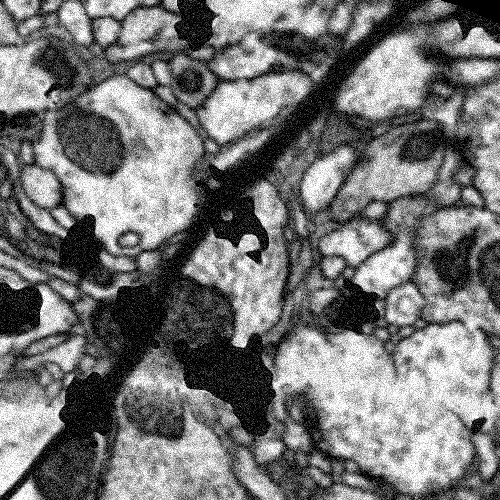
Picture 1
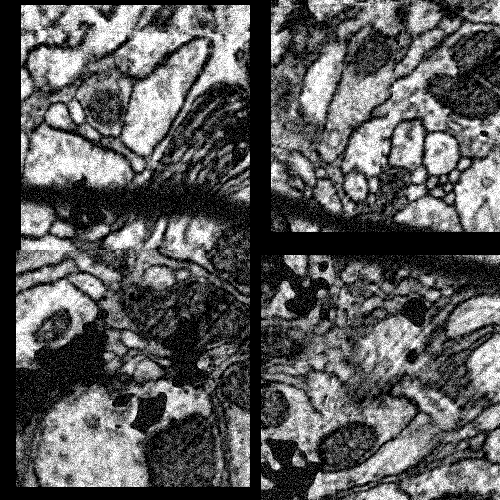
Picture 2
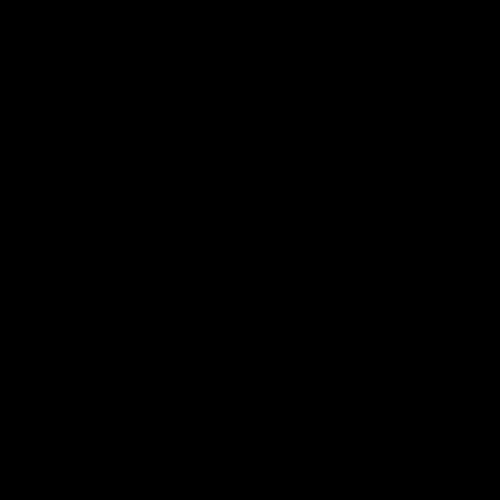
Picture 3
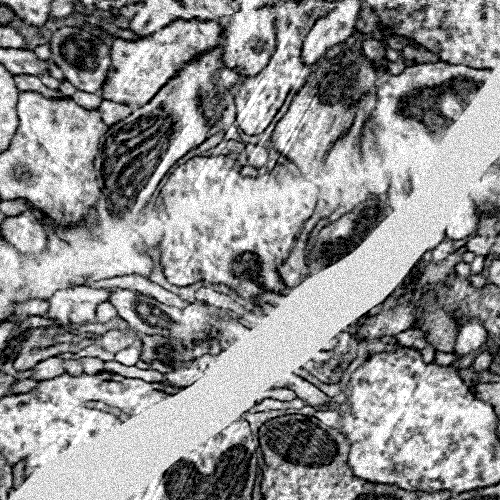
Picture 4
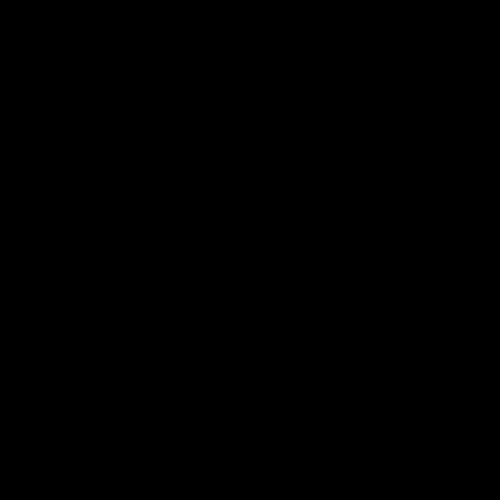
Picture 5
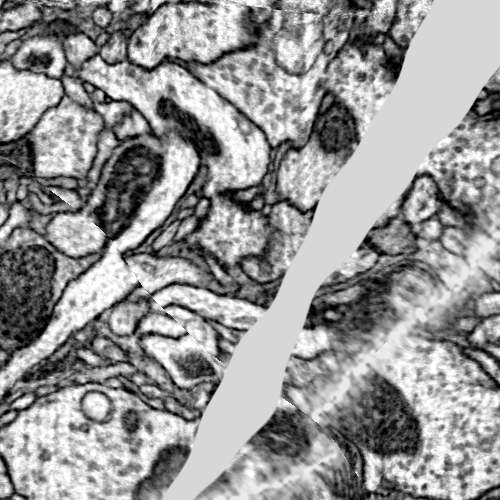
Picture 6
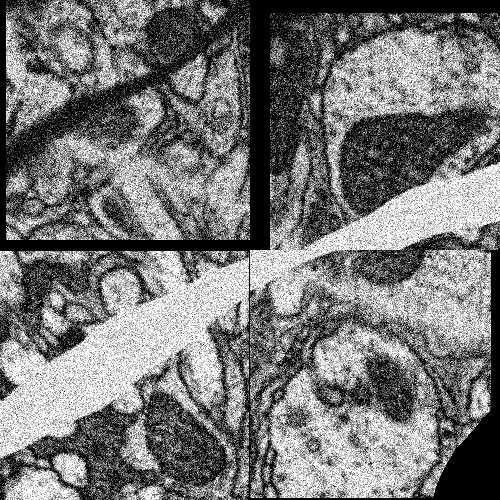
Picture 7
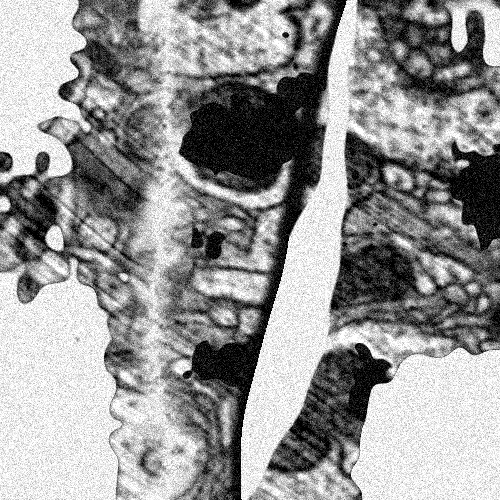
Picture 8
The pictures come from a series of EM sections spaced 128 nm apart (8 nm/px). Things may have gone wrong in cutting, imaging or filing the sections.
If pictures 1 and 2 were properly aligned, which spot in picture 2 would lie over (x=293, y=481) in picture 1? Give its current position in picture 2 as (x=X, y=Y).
(x=404, y=343)

